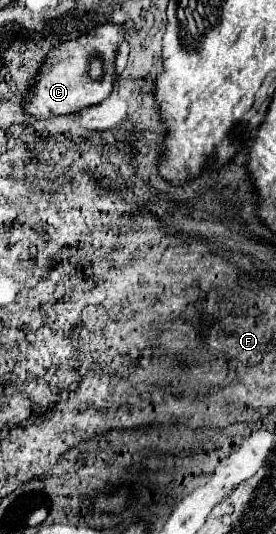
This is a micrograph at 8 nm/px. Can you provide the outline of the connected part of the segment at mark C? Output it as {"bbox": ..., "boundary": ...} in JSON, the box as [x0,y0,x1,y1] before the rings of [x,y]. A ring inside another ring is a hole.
{"bbox":[24,23,124,119],"boundary":[[[112,23],[94,27],[76,39],[66,39],[60,45],[56,45],[46,61],[40,65],[36,79],[32,79],[28,93],[24,95],[24,111],[36,119],[50,119],[50,117],[60,117],[60,115],[70,115],[80,109],[92,107],[102,103],[104,99],[110,97],[112,87],[114,87],[114,59],[120,41],[124,39],[124,27],[116,27]],[[100,55],[104,63],[108,63],[108,71],[104,71],[104,79],[100,83],[92,83],[88,79],[88,63],[92,57]]]}

